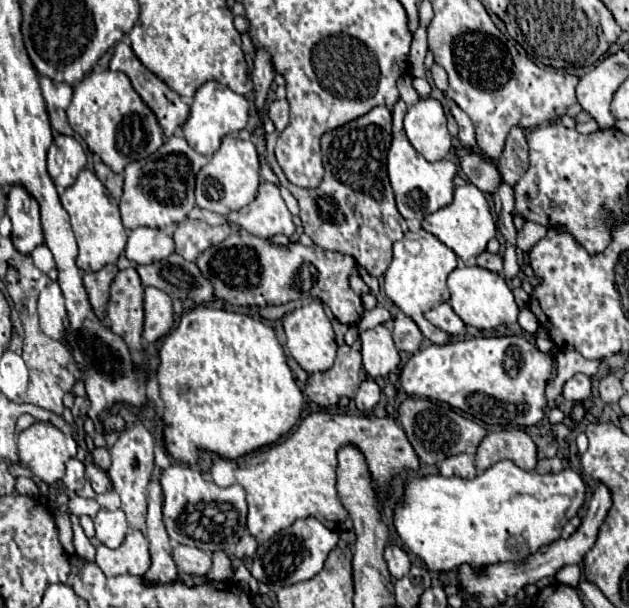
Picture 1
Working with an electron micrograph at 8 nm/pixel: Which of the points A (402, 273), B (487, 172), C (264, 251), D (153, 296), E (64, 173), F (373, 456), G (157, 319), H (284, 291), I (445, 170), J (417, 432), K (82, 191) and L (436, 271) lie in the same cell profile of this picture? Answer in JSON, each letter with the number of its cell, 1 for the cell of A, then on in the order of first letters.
{"A":1,"B":2,"C":3,"D":4,"E":5,"F":6,"G":4,"H":3,"I":7,"J":8,"K":9,"L":1}

